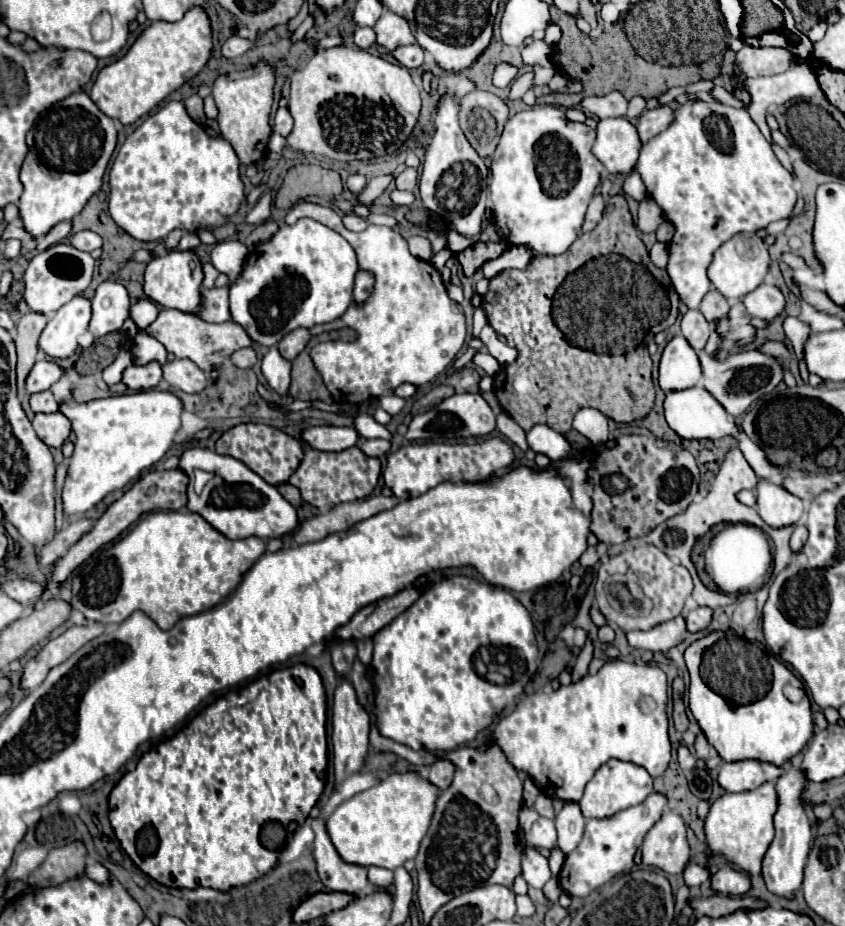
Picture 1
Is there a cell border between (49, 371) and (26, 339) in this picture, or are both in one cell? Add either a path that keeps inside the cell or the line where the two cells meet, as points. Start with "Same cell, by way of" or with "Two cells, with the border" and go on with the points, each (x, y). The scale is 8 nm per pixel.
Two cells, with the border (25, 394), (25, 380), (27, 379), (28, 373), (31, 371), (31, 368), (33, 368), (33, 366), (35, 365), (37, 358), (39, 357)

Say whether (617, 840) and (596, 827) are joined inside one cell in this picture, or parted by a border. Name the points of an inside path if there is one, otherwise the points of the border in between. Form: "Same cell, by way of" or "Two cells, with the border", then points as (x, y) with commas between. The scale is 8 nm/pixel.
Same cell, by way of (607, 833)

